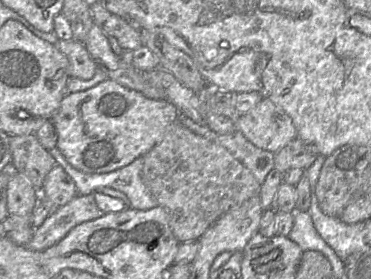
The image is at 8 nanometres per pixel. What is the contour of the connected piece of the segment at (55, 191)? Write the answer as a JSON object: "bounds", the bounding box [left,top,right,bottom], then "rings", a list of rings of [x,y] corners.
{"bounds":[39,165,78,207],"rings":[[[59,165],[48,173],[39,192],[52,207],[64,206],[78,196],[73,179]]]}

